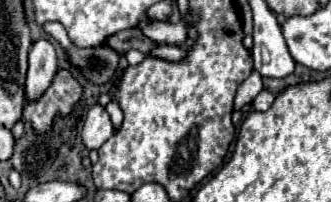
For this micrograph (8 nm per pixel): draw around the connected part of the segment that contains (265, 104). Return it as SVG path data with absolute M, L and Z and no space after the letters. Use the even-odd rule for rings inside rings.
M263 90L263 92L253 100L253 108L255 108L255 110L267 110L267 108L273 104L273 100L275 100L275 96L273 96L271 92Z

